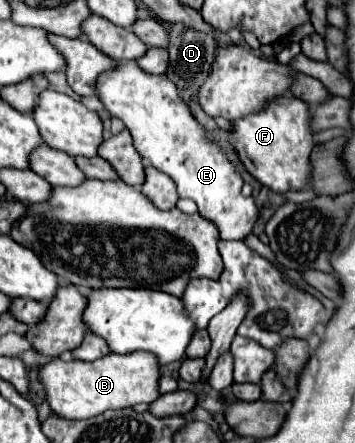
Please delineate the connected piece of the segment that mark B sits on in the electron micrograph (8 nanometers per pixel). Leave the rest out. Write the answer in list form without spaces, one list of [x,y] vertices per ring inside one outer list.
[[[111,353],[97,361],[61,361],[53,359],[41,367],[39,377],[47,391],[47,401],[51,409],[65,419],[89,419],[101,415],[109,409],[135,407],[139,403],[157,401],[159,393],[159,361],[151,353]]]

